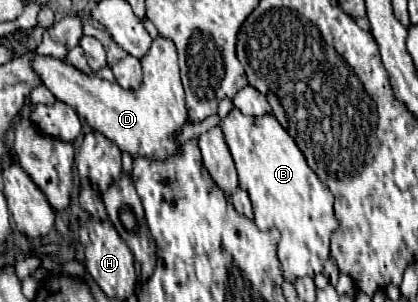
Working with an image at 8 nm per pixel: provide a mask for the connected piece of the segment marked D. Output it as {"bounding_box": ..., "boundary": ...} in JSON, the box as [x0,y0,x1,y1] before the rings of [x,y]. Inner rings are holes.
{"bounding_box":[33,37,187,159],"boundary":[[[167,37],[153,39],[149,51],[141,57],[143,65],[143,85],[135,91],[127,91],[113,85],[97,75],[85,75],[71,67],[67,61],[53,57],[35,57],[33,69],[41,75],[45,87],[63,103],[73,107],[81,119],[99,133],[107,135],[121,151],[135,155],[151,155],[155,159],[165,159],[173,155],[179,145],[175,143],[175,133],[187,123],[185,93],[179,77],[177,49]]]}

